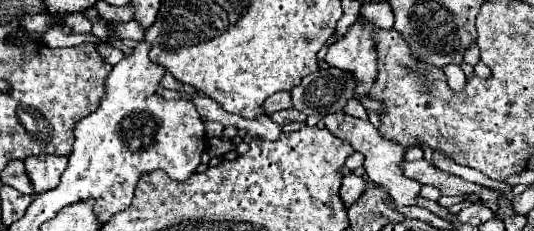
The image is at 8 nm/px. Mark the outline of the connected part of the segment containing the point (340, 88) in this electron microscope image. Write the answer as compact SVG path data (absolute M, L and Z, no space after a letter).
M336 67L320 69L310 77L304 77L292 93L292 105L304 115L312 113L338 113L344 111L350 99L354 99L356 81L352 73Z

